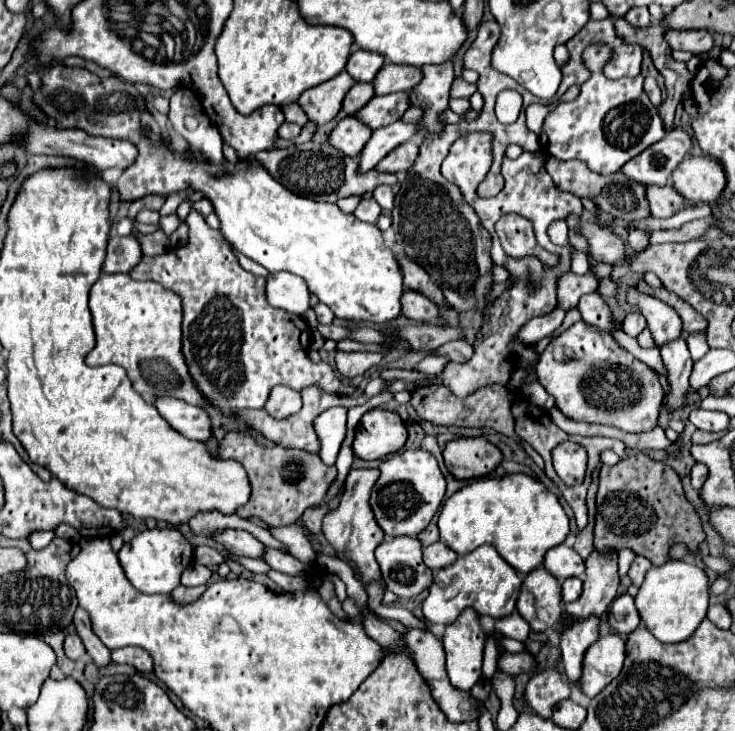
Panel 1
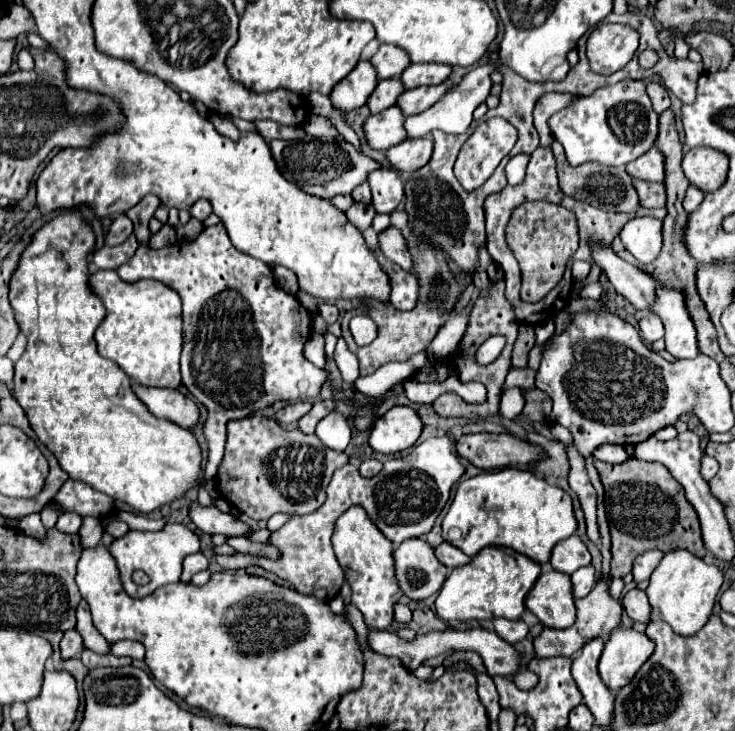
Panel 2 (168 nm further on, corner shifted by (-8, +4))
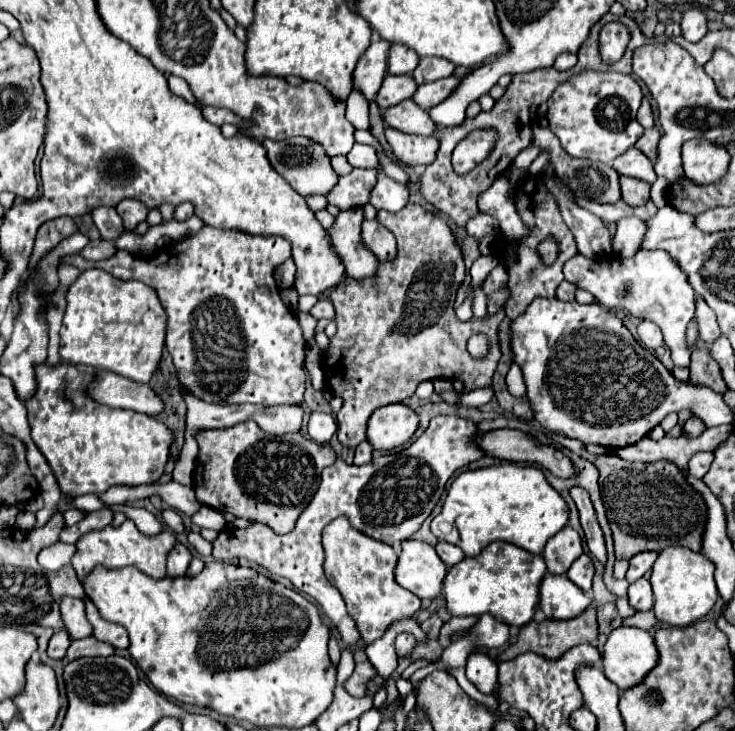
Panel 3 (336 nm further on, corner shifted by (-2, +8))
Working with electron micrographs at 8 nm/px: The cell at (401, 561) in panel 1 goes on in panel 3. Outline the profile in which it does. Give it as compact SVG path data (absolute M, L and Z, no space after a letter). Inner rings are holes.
M407 540L395 570L397 584L421 600L435 600L441 594L447 566L427 542Z

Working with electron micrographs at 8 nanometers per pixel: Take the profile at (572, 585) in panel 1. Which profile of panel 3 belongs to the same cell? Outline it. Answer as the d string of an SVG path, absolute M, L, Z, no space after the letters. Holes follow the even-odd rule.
M587 554L577 558L571 568L567 570L567 576L571 582L575 582L581 590L591 592L591 580L593 580L593 562Z

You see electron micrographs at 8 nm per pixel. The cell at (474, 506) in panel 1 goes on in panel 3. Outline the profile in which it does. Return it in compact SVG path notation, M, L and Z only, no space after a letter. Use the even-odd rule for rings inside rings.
M499 464L499 466L489 466L489 468L479 468L479 470L467 470L461 472L447 496L445 496L445 504L439 516L433 518L431 522L431 532L439 538L459 546L465 556L477 556L485 546L489 546L493 540L505 540L511 544L517 544L533 554L541 554L547 540L551 536L555 536L569 520L569 508L565 504L565 500L549 486L549 482L545 480L543 472L535 466L519 466L519 464ZM439 522L451 522L453 529L449 534L441 534L437 524Z

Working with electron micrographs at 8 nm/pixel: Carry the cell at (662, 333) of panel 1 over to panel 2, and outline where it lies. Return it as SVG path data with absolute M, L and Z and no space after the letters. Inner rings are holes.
M591 244L591 248L593 248L595 264L607 274L617 294L627 298L635 310L653 308L655 298L657 298L655 296L657 284L647 272L621 260L611 248L603 248L599 244Z

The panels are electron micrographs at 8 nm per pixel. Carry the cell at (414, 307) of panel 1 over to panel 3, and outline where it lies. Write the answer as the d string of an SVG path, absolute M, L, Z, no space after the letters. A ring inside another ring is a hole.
M351 208L349 212L339 212L333 226L327 230L333 252L345 264L345 274L353 278L373 276L379 264L377 258L369 254L369 250L365 250L361 244L361 222L363 210Z

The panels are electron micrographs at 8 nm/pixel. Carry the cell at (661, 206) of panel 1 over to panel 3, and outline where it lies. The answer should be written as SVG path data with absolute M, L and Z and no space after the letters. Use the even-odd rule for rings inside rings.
M621 176L621 194L627 204L631 204L631 206L645 204L649 200L649 192L651 192L651 184L637 180L637 178Z

